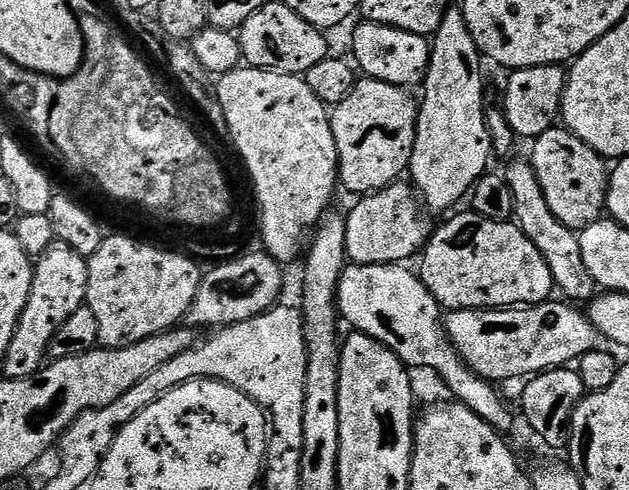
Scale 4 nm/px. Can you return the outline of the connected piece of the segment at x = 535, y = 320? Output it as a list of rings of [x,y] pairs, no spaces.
[[[567,300],[555,301],[502,310],[453,310],[445,318],[447,334],[468,368],[492,384],[507,382],[510,378],[526,379],[528,376],[541,374],[544,370],[567,368],[578,363],[590,350],[596,349],[600,345],[601,334],[578,305]]]

